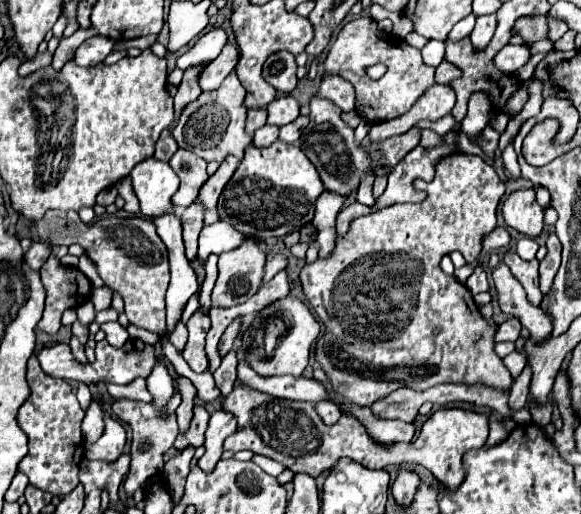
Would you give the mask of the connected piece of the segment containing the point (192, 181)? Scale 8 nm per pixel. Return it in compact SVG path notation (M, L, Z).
M178 148L168 164L180 178L180 188L172 196L172 204L188 208L196 200L200 186L208 180L206 162L202 158L198 158L196 154Z

